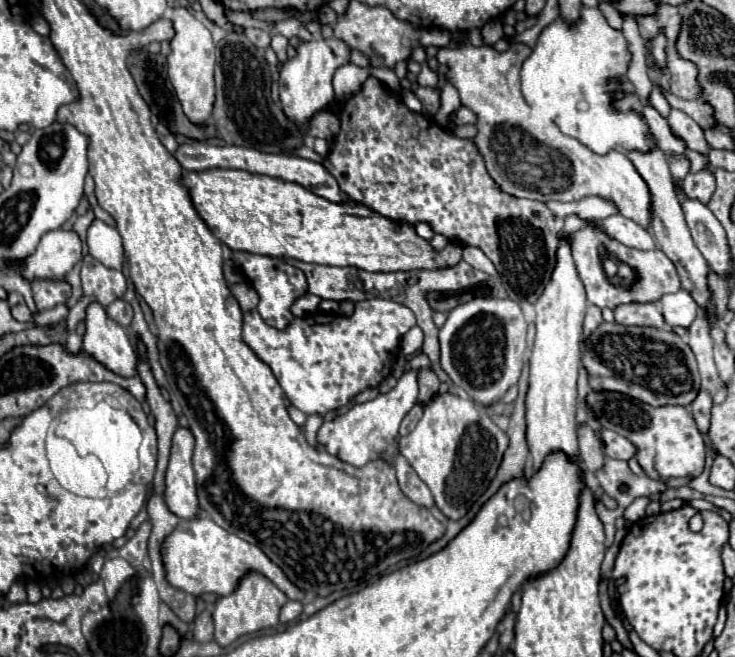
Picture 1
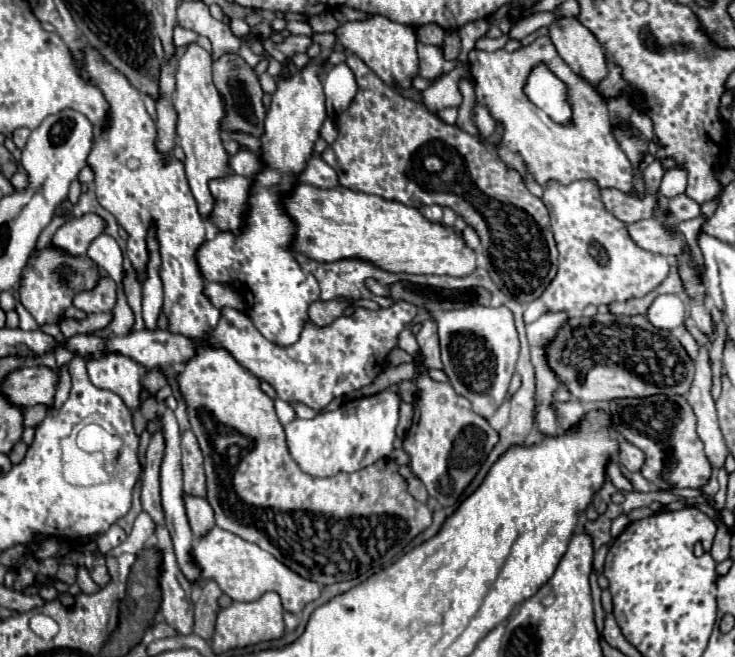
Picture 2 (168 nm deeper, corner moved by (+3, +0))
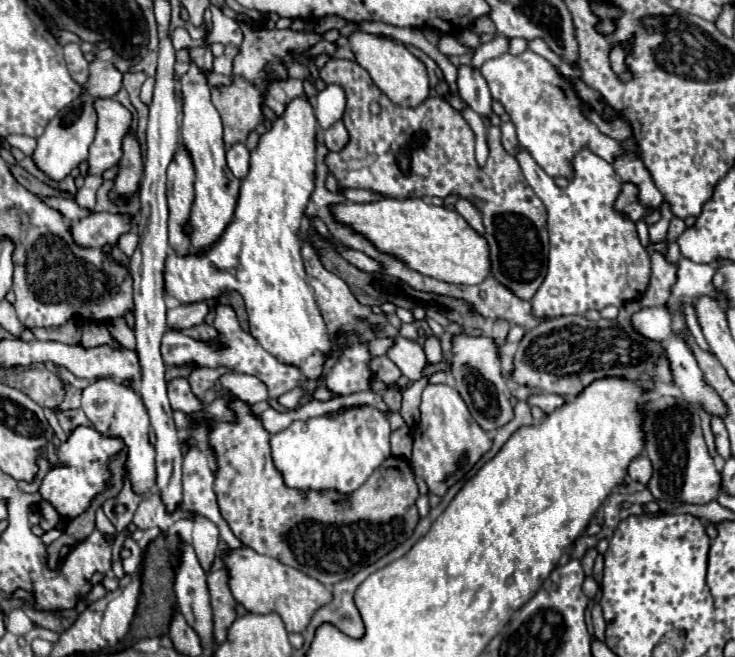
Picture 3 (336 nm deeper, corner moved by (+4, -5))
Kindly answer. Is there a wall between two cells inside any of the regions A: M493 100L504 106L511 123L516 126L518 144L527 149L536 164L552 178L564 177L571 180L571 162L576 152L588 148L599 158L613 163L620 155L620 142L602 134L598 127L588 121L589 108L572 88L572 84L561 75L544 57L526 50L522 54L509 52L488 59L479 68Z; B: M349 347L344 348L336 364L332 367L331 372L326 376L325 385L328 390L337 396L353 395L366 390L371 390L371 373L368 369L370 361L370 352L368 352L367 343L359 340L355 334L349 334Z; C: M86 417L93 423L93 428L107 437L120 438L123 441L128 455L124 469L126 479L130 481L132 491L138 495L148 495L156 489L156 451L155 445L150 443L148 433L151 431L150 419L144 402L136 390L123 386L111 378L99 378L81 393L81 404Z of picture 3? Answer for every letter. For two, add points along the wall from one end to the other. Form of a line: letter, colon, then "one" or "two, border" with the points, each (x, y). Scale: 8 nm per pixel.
A: one
B: one
C: one

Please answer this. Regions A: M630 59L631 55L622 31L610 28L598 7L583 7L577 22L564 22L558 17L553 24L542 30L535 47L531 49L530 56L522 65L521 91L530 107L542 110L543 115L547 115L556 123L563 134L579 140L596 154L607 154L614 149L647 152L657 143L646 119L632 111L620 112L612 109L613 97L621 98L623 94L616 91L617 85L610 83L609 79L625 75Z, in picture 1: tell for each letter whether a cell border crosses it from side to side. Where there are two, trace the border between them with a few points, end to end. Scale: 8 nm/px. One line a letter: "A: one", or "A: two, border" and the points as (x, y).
A: one

